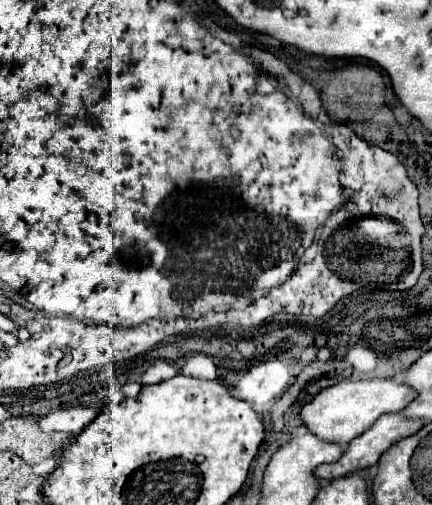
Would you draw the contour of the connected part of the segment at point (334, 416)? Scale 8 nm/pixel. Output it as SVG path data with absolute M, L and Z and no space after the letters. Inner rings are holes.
M372 378L360 382L344 380L318 392L312 398L312 402L302 406L298 416L302 424L318 438L334 444L348 444L352 438L360 436L366 428L370 428L382 414L402 412L412 402L414 396L416 392L410 386L390 378Z

